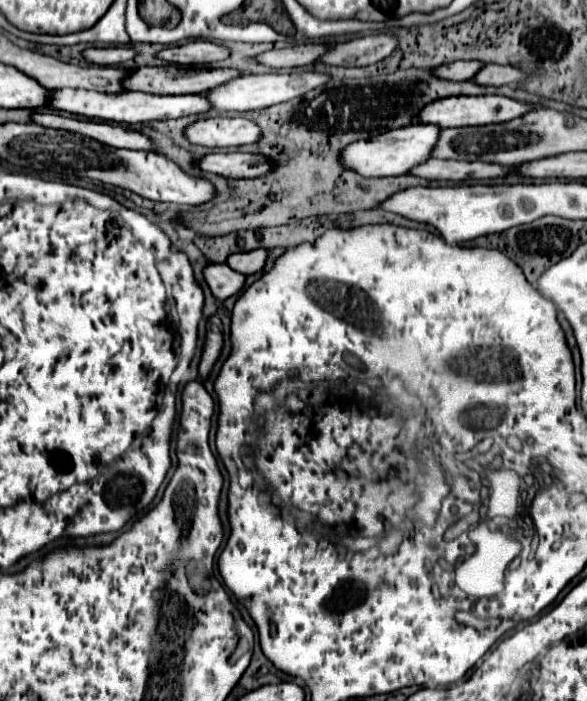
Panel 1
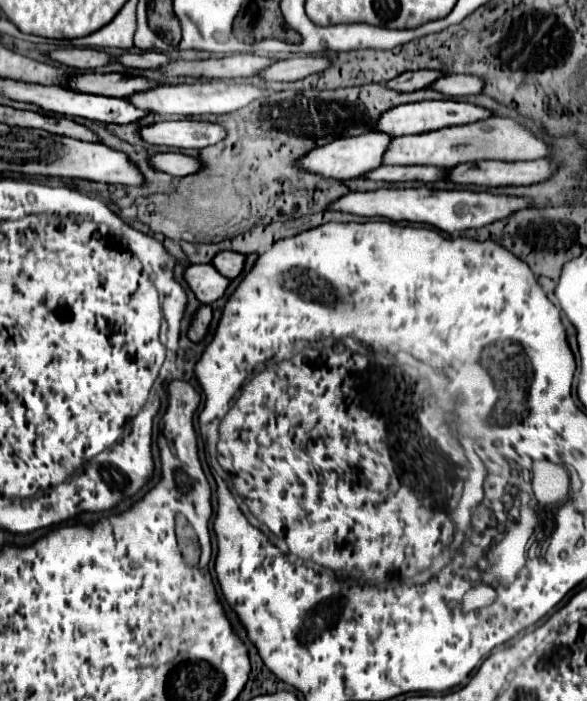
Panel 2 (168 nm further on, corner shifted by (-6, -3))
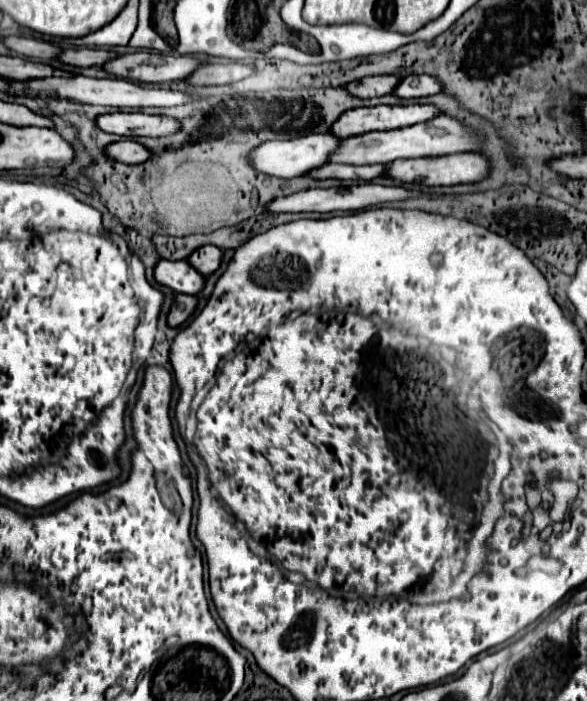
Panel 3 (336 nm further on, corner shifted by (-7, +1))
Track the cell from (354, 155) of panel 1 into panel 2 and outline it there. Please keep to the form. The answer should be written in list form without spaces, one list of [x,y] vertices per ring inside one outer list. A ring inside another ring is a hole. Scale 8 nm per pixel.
[[[369,132],[363,136],[355,136],[355,138],[339,138],[327,146],[311,150],[307,156],[303,156],[299,166],[303,170],[311,170],[315,174],[321,174],[327,178],[337,178],[337,180],[361,178],[363,174],[383,166],[383,154],[387,152],[387,146],[391,144],[391,140],[393,138],[383,132]]]

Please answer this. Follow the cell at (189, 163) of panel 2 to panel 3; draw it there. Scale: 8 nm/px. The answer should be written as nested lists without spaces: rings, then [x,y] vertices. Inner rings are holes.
[[[118,140],[104,148],[104,154],[122,164],[140,164],[148,158],[148,150],[132,140]]]

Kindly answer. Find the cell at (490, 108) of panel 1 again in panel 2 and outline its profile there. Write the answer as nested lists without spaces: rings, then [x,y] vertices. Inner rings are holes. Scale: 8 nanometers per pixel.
[[[431,100],[431,102],[415,102],[415,104],[403,104],[393,110],[387,110],[375,130],[385,132],[389,136],[407,136],[407,134],[425,134],[433,130],[441,130],[447,126],[463,126],[463,124],[473,124],[479,122],[481,118],[491,118],[493,112],[487,108],[481,108],[477,104],[469,102],[457,102],[457,100]]]

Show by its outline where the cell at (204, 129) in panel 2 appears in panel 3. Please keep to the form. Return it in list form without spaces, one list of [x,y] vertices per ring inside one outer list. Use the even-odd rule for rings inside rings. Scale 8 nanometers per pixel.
[[[114,112],[96,118],[96,126],[118,136],[168,136],[180,130],[174,118],[148,116],[142,112]]]

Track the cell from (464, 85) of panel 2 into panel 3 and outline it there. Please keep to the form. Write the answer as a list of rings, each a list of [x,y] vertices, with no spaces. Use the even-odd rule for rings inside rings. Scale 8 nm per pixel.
[[[410,74],[410,76],[404,76],[396,90],[392,94],[396,94],[398,98],[422,98],[422,96],[430,96],[430,94],[438,94],[442,88],[440,88],[440,82],[432,76],[416,76],[416,74]]]

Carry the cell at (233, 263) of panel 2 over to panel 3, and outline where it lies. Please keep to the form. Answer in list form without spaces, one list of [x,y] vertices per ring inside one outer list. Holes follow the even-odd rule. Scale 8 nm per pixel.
[[[202,246],[200,250],[194,250],[186,258],[186,262],[194,270],[198,270],[202,276],[208,276],[208,274],[212,274],[212,272],[218,270],[220,258],[222,258],[222,250],[220,248],[216,248],[216,246]]]

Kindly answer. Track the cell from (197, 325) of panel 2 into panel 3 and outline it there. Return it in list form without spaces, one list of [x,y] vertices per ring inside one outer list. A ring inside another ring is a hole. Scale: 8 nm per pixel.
[[[176,294],[174,296],[174,304],[168,312],[168,324],[172,328],[178,328],[196,308],[196,298],[188,296],[188,294]]]

